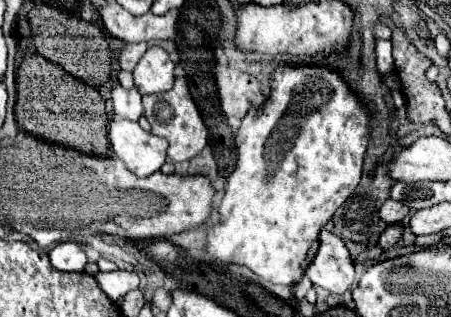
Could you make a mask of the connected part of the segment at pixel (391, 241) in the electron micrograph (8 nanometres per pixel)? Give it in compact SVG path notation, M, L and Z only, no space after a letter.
M400 222L400 224L392 224L392 226L388 226L388 228L380 234L380 238L378 238L378 246L380 246L382 250L392 248L392 246L400 240L402 232L404 232L404 224L402 224L402 222Z

